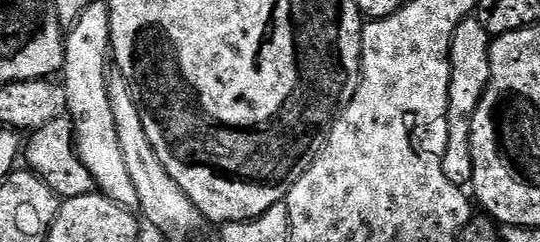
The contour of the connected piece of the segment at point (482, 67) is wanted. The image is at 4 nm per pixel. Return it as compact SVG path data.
M467 18L460 22L452 38L450 51L450 137L446 140L446 152L441 153L442 169L448 182L459 186L469 185L472 181L472 154L470 153L470 131L476 106L488 86L490 77L490 42L491 36L477 18Z

